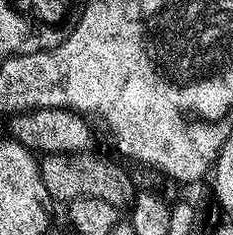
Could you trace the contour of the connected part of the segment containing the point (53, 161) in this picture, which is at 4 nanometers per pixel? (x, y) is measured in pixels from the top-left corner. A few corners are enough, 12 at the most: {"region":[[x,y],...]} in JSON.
{"region":[[47,153],[40,168],[55,202],[133,206],[134,181],[94,153]]}

